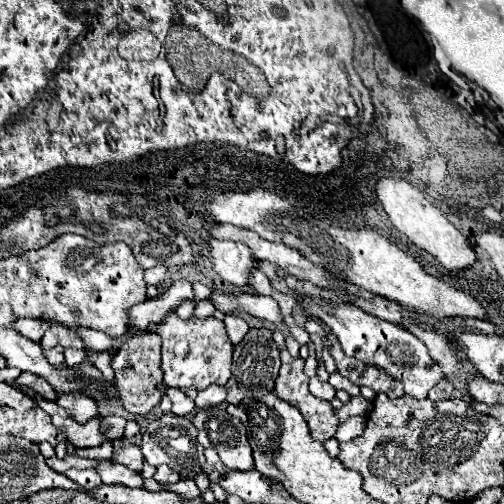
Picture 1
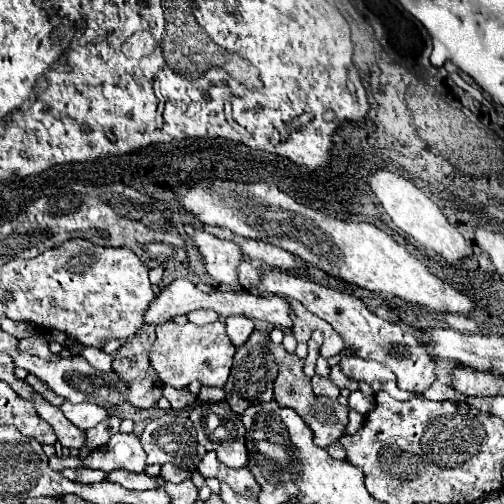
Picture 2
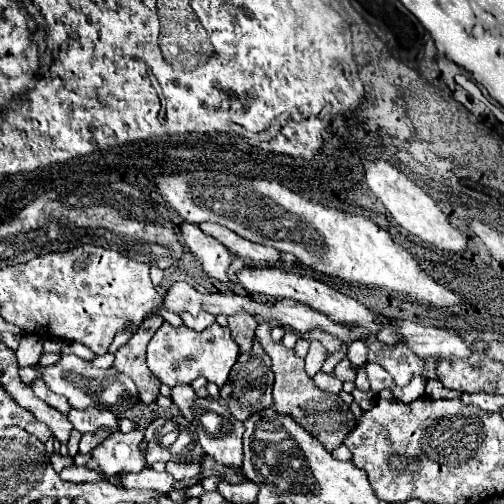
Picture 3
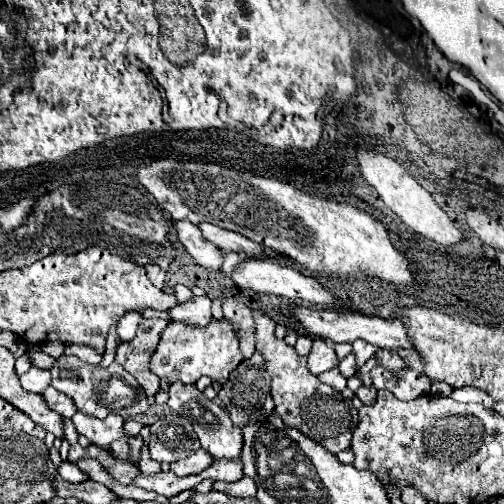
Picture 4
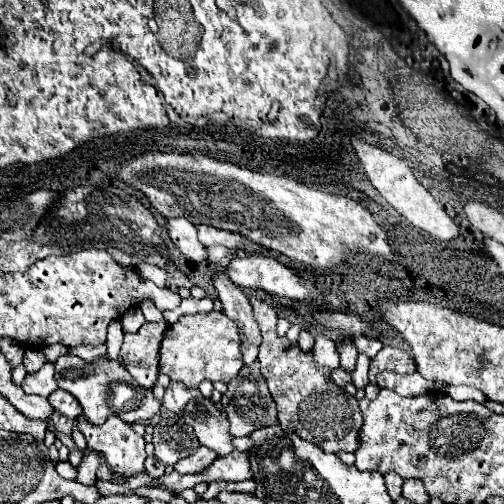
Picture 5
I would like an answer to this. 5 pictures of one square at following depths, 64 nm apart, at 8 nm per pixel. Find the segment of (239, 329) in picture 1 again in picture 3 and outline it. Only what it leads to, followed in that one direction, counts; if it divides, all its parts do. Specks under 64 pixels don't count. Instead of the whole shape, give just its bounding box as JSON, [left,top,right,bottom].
[228,312,258,352]

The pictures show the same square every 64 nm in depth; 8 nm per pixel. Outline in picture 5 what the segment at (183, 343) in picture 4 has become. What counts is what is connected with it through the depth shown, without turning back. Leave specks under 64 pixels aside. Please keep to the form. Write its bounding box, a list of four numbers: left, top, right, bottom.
[160,312,244,388]

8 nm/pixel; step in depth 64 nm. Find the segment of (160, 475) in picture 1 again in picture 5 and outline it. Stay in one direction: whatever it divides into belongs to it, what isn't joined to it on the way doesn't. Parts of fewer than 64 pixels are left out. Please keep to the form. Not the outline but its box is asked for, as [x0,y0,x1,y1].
[174,446,218,474]

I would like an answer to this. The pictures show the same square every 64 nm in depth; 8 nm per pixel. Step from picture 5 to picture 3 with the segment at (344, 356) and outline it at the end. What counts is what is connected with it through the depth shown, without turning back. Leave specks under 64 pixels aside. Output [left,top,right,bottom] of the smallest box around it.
[334,358,356,382]

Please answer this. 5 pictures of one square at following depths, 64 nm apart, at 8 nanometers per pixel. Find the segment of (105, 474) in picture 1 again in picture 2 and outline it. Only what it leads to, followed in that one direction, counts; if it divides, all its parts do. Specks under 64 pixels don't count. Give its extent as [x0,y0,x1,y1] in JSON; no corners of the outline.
[106,470,164,490]

